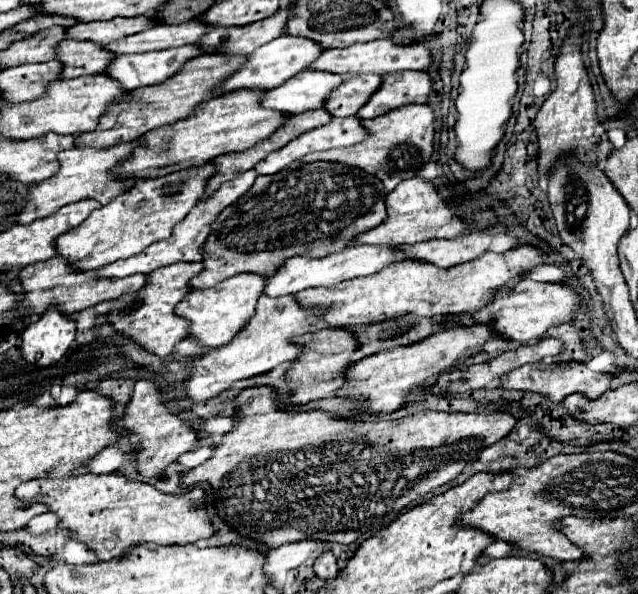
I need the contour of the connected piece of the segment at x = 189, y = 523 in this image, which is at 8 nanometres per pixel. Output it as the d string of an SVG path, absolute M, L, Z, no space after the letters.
M86 474L60 480L32 480L18 486L16 496L28 504L46 504L62 526L76 534L76 540L96 554L98 560L112 560L130 546L154 542L160 546L194 544L212 536L206 508L196 504L196 490L168 496L150 484L130 482L120 474Z

